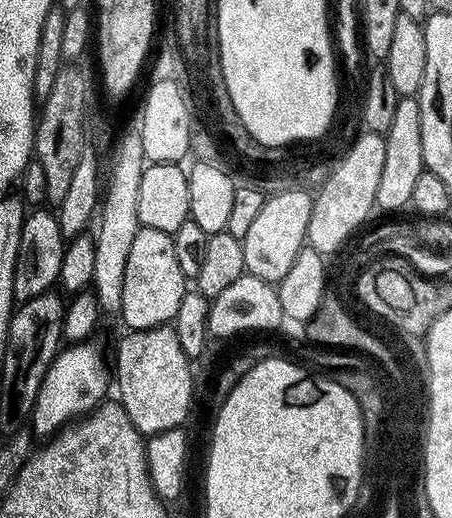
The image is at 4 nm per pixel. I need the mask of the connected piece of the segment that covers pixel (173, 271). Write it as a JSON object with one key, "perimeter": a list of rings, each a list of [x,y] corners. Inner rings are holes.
{"perimeter":[[[139,227],[126,260],[119,320],[129,330],[152,330],[176,321],[181,300],[187,291],[185,284],[187,277],[183,270],[179,270],[174,237],[163,230]]]}

